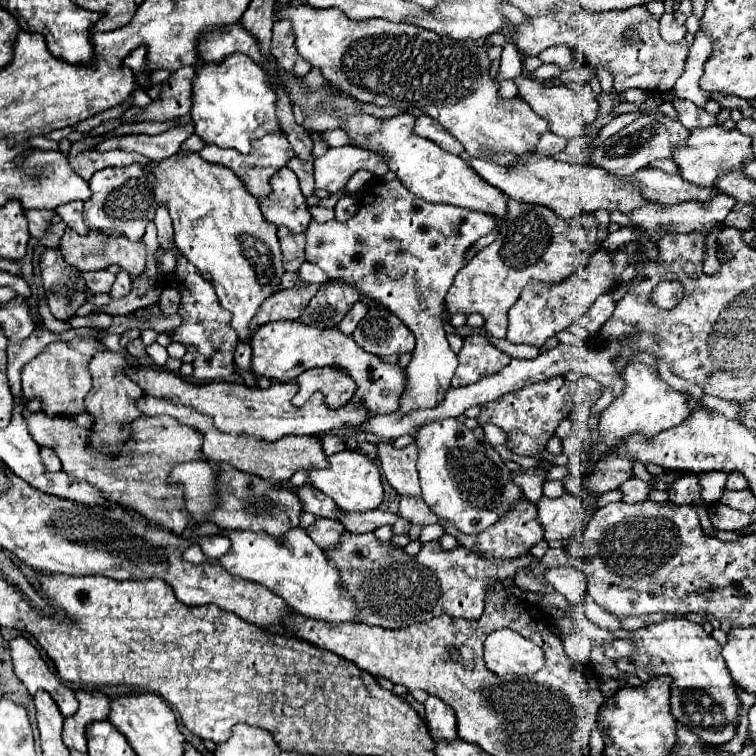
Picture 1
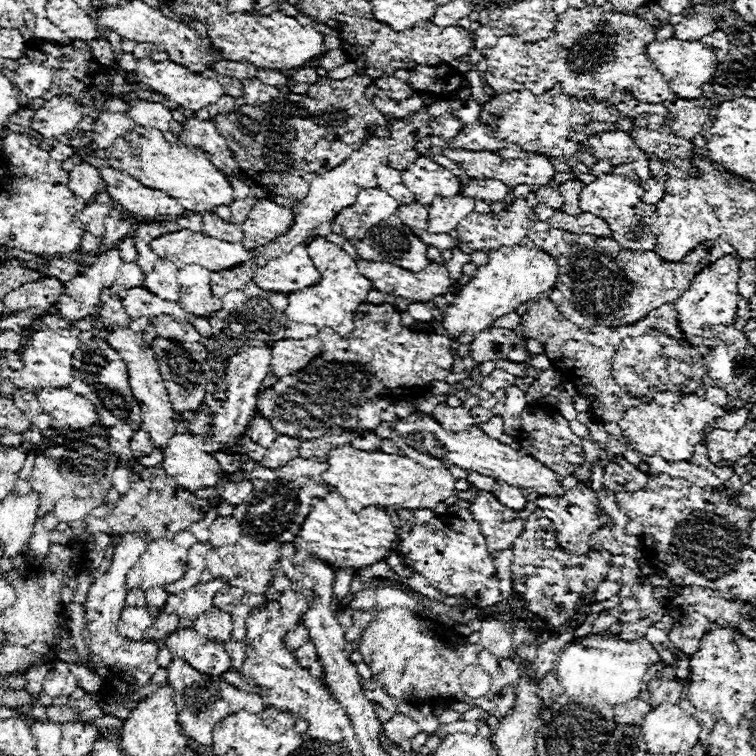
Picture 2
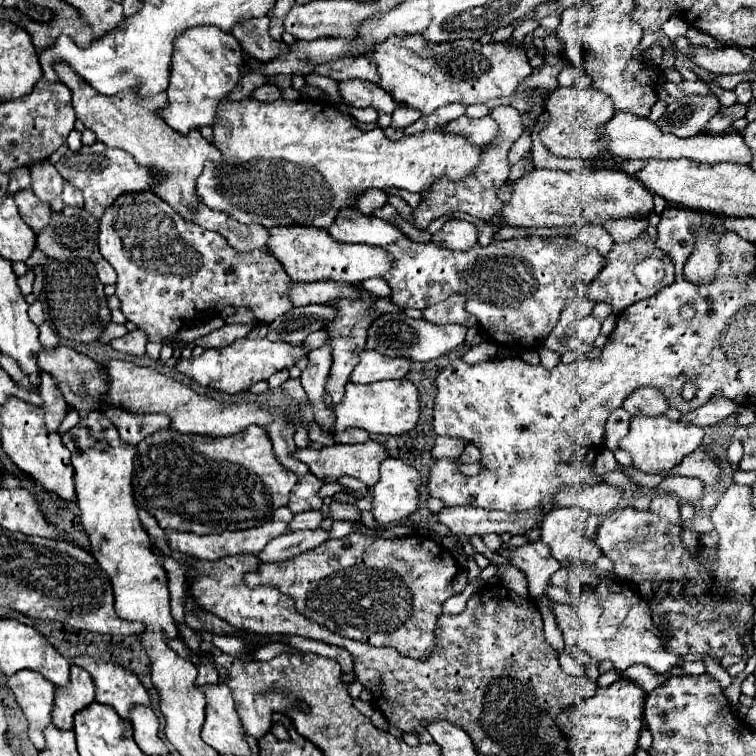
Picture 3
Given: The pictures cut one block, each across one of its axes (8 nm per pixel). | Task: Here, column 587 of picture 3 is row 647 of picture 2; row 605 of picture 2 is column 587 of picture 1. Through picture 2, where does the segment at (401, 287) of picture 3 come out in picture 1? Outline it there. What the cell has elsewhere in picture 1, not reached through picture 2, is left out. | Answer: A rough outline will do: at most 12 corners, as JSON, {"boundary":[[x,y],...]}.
{"boundary":[[592,254],[560,284],[530,284],[508,310],[512,344],[542,346],[618,286]]}

